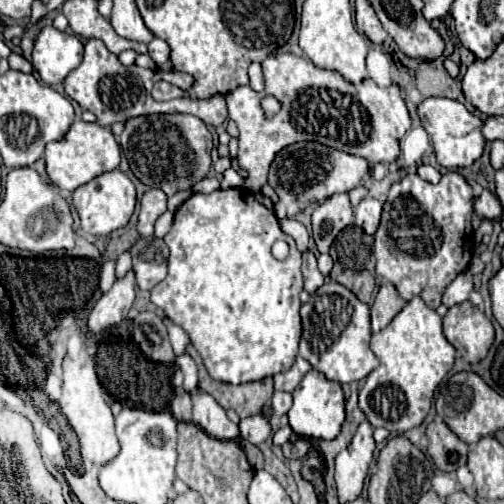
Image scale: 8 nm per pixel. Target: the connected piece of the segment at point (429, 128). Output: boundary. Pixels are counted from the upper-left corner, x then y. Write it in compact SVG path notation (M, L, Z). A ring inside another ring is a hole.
M427 97L419 105L419 117L423 121L425 131L431 135L439 165L447 169L461 169L461 167L469 167L473 161L481 157L485 149L485 137L481 135L483 121L471 115L463 103L447 97Z

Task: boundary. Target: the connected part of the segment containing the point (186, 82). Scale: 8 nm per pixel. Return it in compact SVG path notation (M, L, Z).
M169 71L169 73L165 73L165 79L167 79L167 81L171 81L173 85L181 87L181 89L191 87L191 83L193 83L191 75L187 75L187 73L179 73L179 71Z

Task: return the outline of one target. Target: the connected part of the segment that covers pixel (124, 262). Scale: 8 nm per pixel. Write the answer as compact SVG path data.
M123 253L115 261L115 279L125 277L129 271L131 271L131 255L129 253Z

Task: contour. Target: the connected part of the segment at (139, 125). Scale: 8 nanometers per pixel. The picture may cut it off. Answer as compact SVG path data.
M145 115L125 123L119 143L133 175L147 187L159 187L167 197L171 197L207 175L211 167L207 147L209 137L207 125L195 115Z

